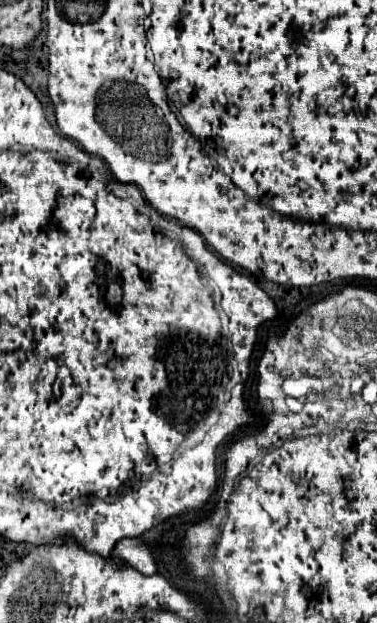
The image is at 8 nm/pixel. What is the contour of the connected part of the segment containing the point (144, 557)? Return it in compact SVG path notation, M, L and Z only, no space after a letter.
M140 537L134 539L122 539L116 543L112 549L110 559L118 559L128 567L134 567L142 575L152 575L156 573L156 561L150 555L150 549L142 543Z

